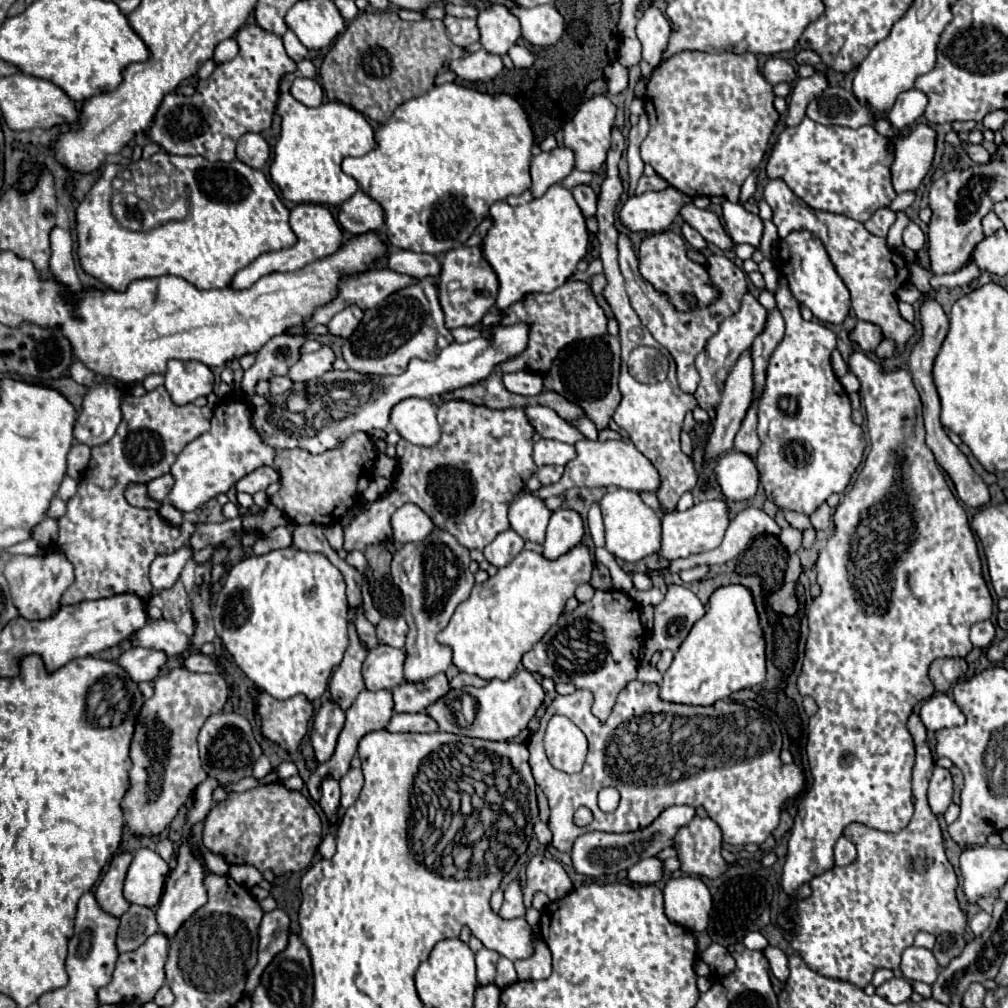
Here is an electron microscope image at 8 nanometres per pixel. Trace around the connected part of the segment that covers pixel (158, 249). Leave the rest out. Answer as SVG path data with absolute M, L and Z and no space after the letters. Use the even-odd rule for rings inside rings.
M170 157L178 173L184 175L186 185L190 187L190 215L182 221L168 221L152 231L130 231L120 227L118 219L110 207L110 181L112 165L104 165L102 177L96 181L94 189L76 209L76 233L78 233L78 257L82 269L102 281L114 291L124 291L134 279L160 277L160 275L178 275L196 285L198 289L228 287L234 275L250 265L258 255L268 251L288 249L296 243L296 235L288 225L288 209L272 189L266 175L258 169L248 167L242 161L232 163L210 163L204 157Z

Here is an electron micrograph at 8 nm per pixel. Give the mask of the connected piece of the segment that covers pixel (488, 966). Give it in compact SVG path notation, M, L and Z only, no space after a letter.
M480 949L476 953L476 975L478 975L478 983L486 985L486 983L494 983L496 977L496 961L498 961L498 953L490 951L490 949Z

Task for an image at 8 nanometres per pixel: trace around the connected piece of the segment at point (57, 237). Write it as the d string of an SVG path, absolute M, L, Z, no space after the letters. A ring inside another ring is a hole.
M54 227L50 231L50 247L52 247L52 257L50 257L50 271L56 281L62 285L70 287L72 291L80 291L82 283L78 281L76 269L74 269L74 255L72 255L72 235L68 229Z

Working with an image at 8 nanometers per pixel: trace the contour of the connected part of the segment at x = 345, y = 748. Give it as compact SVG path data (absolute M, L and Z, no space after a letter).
M364 689L364 691L356 697L356 701L352 703L352 707L346 711L346 723L344 723L344 729L342 729L342 733L340 733L340 737L338 737L338 745L336 745L334 755L332 755L326 763L320 763L320 765L310 773L310 777L308 777L306 787L308 787L311 799L320 801L322 795L320 785L326 777L332 777L332 779L340 781L340 779L348 773L350 761L352 761L352 757L354 757L356 751L358 751L360 739L362 739L366 733L370 733L370 731L384 729L386 723L390 721L390 717L392 717L392 693L390 693L390 691L384 691L384 689L382 689L382 691L366 691L366 689Z

